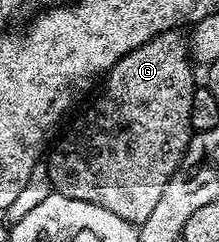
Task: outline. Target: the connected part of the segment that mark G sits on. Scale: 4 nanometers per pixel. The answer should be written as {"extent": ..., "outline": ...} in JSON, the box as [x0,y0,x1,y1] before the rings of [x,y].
{"extent":[45,30,196,225],"outline":[[[177,30],[160,33],[116,61],[94,104],[55,145],[50,160],[49,155],[45,160],[51,188],[57,194],[92,201],[135,225],[156,209],[164,185],[182,163],[192,134],[196,67],[187,40],[178,35]]]}

